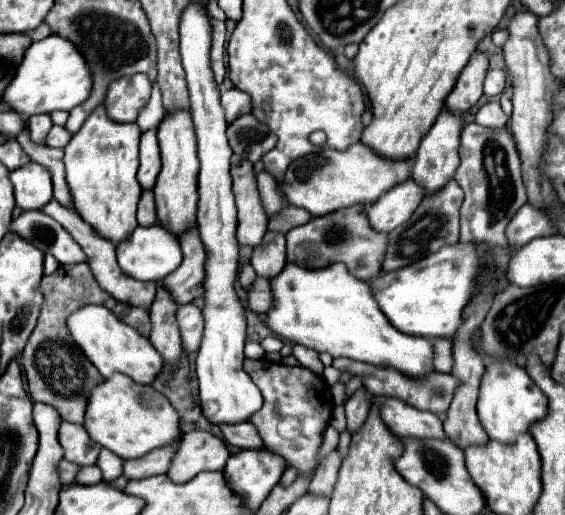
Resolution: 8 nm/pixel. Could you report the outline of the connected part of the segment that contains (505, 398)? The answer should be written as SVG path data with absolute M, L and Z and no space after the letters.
M496 359L486 367L484 379L480 383L478 397L478 417L492 441L502 445L512 445L524 433L528 433L530 425L544 419L548 415L548 397L532 383L528 373L514 363L496 363Z

